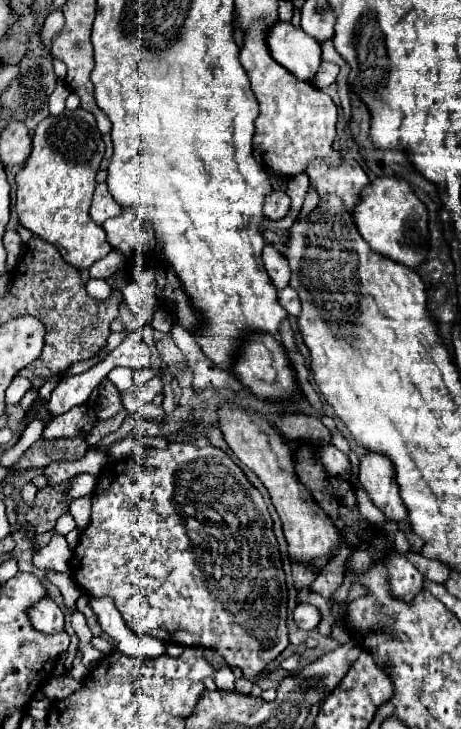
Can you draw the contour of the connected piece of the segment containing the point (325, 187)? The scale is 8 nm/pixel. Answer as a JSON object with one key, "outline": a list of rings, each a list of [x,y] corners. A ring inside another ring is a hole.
{"outline":[[[342,150],[342,158],[344,164],[336,170],[326,170],[324,164],[312,162],[312,166],[308,166],[308,176],[320,198],[334,194],[344,202],[348,212],[354,212],[360,202],[360,192],[370,186],[370,178],[348,152]]]}

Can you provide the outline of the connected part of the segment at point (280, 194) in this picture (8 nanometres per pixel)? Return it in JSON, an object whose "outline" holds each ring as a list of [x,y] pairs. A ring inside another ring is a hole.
{"outline":[[[274,190],[268,196],[268,202],[264,204],[264,214],[268,214],[268,218],[278,220],[288,216],[290,212],[290,196],[284,190]]]}

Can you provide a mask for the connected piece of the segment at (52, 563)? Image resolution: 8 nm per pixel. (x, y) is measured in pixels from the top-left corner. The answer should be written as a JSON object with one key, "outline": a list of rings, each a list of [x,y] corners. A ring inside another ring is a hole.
{"outline":[[[54,532],[50,544],[46,548],[40,548],[36,554],[34,554],[34,566],[36,568],[52,568],[56,572],[68,572],[68,562],[70,562],[70,548],[68,548],[68,542],[66,542],[66,536]]]}

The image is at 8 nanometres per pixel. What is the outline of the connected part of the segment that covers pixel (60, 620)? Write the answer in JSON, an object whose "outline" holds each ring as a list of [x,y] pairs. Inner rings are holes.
{"outline":[[[48,596],[40,598],[38,602],[34,602],[28,608],[28,618],[30,618],[32,626],[40,632],[52,634],[52,632],[64,628],[64,614],[58,608],[58,604]]]}

